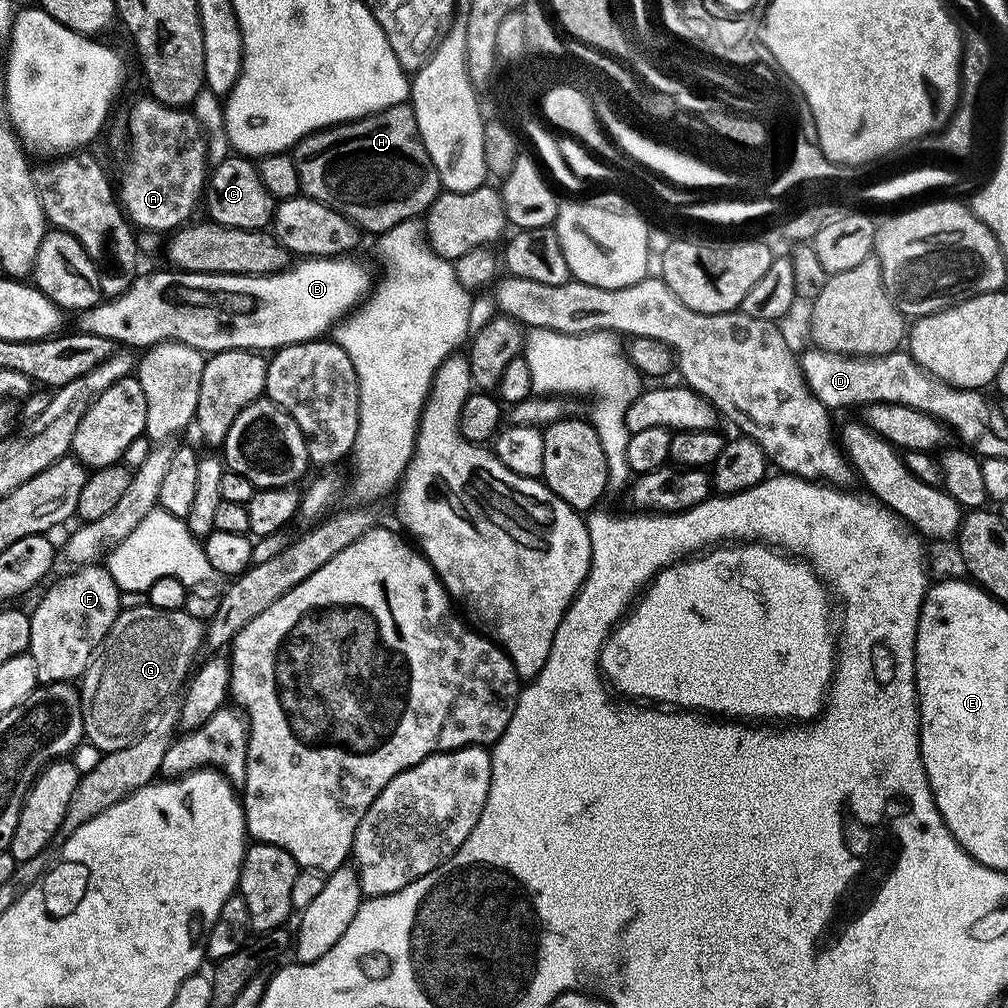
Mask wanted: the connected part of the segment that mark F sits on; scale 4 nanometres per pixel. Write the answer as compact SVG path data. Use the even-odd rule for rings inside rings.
M85 564L52 585L30 612L30 642L27 655L34 658L34 670L41 685L63 684L83 677L92 653L106 638L122 611L122 591L107 567Z

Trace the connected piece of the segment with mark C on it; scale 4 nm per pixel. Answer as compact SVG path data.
M229 154L223 160L215 161L206 181L202 208L208 211L207 219L213 224L227 228L246 230L264 230L272 223L272 196L262 186L260 171L257 165L247 156Z

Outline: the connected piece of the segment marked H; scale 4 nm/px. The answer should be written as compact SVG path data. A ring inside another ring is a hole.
M407 103L383 108L361 120L311 132L291 149L290 155L298 170L301 193L311 200L329 204L364 234L386 232L407 219L423 217L442 191L438 170L430 162L430 154L426 154L418 122Z

